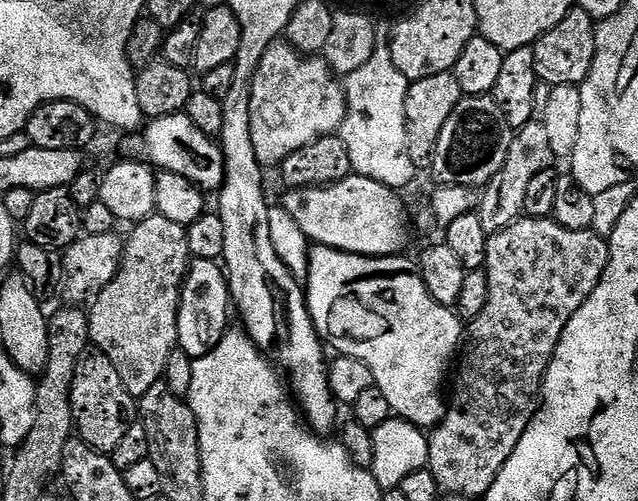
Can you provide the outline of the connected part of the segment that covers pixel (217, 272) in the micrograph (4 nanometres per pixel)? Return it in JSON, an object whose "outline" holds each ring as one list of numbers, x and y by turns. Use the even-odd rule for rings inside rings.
{"outline":[[194,259,187,269,187,277,183,280,181,303,177,317,178,348,185,351,192,359,201,355,209,355,217,343,229,331,233,321,233,302,231,288,227,285,227,274,219,261]]}

